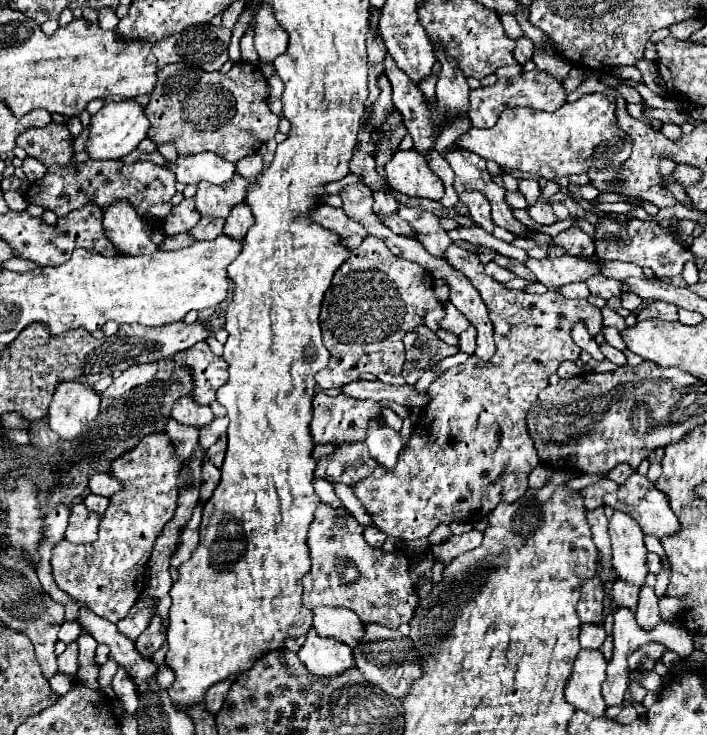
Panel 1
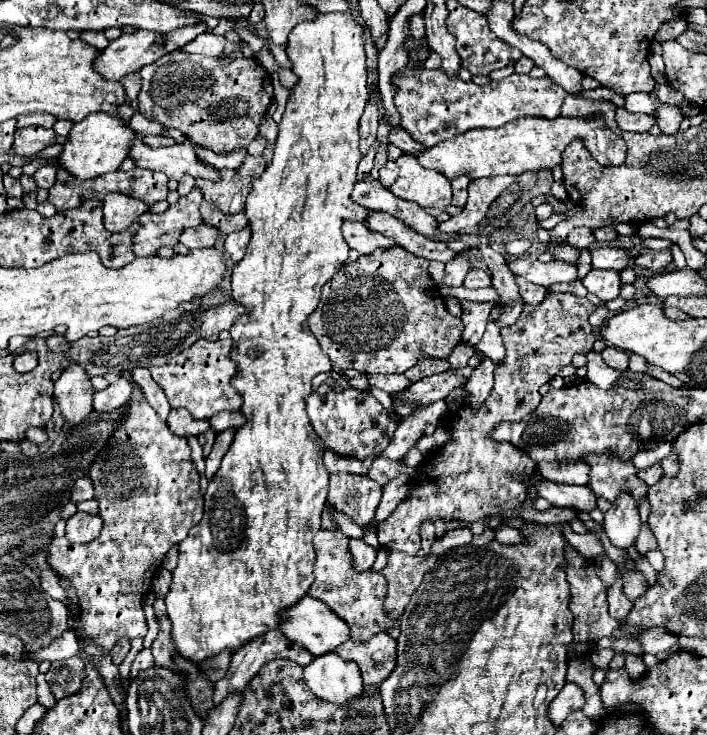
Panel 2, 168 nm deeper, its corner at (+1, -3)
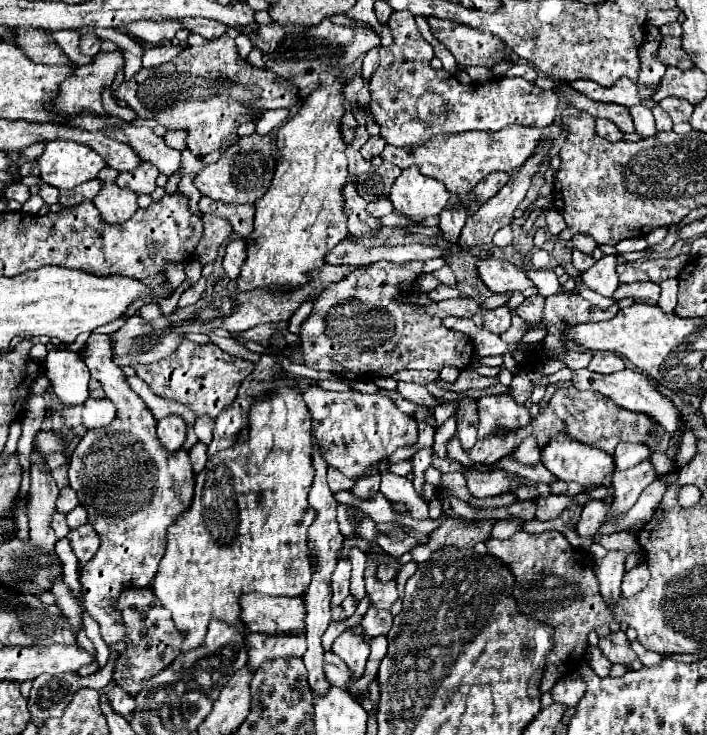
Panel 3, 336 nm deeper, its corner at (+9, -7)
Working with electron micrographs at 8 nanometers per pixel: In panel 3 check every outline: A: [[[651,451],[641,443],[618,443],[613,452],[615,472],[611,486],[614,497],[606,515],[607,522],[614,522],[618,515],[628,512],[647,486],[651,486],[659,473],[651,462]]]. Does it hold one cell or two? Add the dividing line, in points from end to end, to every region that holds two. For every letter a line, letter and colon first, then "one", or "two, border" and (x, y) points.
A: two, border (650, 457), (648, 456), (637, 462), (632, 467), (615, 471)

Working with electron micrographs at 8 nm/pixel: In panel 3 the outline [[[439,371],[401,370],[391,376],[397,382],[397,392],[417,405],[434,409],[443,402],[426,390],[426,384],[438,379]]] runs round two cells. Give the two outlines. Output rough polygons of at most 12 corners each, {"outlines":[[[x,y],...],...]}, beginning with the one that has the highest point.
{"outlines":[[[401,370],[396,381],[426,385],[438,379],[439,371]],[[398,381],[397,392],[431,409],[443,403],[426,385]]]}

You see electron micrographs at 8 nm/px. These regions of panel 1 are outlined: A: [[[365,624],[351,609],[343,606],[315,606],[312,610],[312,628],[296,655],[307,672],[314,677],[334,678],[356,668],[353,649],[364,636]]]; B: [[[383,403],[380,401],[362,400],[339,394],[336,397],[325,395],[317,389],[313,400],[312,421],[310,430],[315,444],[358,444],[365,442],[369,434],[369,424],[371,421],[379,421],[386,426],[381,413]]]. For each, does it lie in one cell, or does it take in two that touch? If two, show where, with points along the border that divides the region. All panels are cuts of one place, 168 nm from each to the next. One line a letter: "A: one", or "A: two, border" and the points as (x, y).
A: two, border (311, 628), (320, 636), (342, 641), (352, 650)
B: one

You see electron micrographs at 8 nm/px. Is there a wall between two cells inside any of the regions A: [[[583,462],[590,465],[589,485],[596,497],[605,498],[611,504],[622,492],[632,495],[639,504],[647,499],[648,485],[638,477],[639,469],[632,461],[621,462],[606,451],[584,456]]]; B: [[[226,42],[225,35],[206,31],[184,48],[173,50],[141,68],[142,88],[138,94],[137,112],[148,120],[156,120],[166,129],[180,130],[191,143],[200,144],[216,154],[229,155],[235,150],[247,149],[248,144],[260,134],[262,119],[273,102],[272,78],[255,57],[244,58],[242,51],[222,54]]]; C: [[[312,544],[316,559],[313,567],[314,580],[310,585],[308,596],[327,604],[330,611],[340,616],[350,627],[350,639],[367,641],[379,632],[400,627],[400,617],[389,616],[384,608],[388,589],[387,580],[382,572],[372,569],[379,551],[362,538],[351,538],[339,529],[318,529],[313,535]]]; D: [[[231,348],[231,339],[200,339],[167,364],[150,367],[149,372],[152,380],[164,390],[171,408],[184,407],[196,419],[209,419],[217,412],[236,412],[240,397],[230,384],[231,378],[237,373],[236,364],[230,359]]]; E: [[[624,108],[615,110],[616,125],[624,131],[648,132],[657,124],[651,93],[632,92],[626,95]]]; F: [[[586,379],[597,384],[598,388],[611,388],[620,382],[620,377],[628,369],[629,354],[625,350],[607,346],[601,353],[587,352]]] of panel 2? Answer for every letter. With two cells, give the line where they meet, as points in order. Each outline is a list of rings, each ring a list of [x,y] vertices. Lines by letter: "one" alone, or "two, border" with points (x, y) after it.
A: one
B: two, border (181, 50), (209, 56), (221, 54)
C: two, border (350, 539), (348, 545), (353, 558), (353, 565), (359, 571), (371, 568)
D: one
E: two, border (624, 108), (628, 111), (654, 115)
F: two, border (601, 353), (603, 361), (621, 374)

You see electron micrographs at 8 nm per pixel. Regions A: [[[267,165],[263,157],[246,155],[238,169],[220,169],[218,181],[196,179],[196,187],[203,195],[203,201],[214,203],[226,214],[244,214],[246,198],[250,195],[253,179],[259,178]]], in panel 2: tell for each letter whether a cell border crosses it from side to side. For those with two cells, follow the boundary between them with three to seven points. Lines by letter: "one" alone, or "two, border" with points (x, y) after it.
A: one

